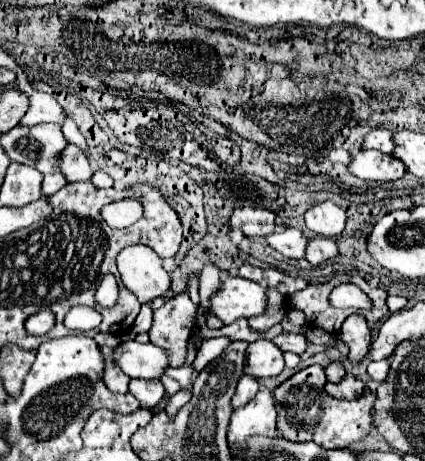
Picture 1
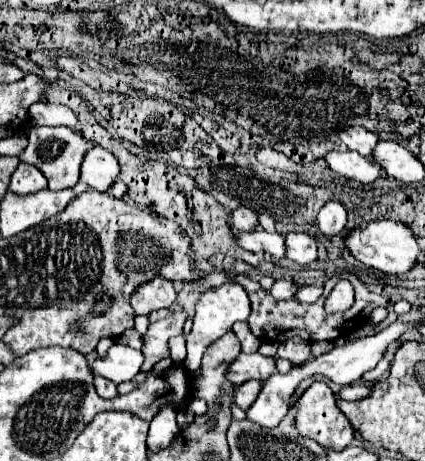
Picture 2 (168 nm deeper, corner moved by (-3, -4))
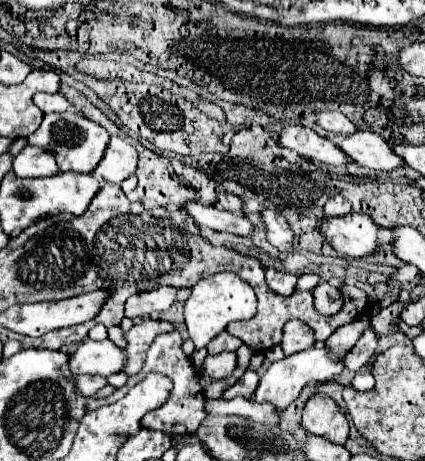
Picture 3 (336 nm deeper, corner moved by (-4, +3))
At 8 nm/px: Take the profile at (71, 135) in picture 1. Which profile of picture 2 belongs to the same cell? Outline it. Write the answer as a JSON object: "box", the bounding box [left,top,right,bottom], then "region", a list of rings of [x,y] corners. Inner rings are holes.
{"box":[29,102,77,130],"region":[[[35,102],[29,108],[29,120],[35,126],[57,126],[65,124],[73,130],[77,130],[77,116],[61,104],[47,104],[47,102]]]}

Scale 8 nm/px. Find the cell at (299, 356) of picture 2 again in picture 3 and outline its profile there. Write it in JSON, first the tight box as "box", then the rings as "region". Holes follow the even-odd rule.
{"box":[282,321,316,355],"region":[[[288,321],[282,329],[282,351],[284,355],[292,355],[292,353],[298,353],[298,351],[304,351],[308,347],[312,347],[316,343],[314,339],[314,333],[312,329],[302,323],[302,321]]]}

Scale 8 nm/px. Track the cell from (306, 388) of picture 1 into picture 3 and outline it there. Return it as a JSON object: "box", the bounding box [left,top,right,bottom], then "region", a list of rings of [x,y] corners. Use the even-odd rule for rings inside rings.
{"box":[302,395,348,445],"region":[[[314,395],[308,399],[302,413],[302,427],[308,433],[320,435],[338,445],[344,445],[348,439],[348,419],[340,407],[324,395]]]}

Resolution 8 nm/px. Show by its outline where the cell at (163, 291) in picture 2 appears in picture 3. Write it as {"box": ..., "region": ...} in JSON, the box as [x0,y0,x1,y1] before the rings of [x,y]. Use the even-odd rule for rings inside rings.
{"box":[124,287,176,319],"region":[[[158,287],[154,291],[136,293],[126,301],[124,315],[130,319],[142,319],[156,313],[162,313],[170,309],[170,305],[176,301],[176,289],[174,287]]]}

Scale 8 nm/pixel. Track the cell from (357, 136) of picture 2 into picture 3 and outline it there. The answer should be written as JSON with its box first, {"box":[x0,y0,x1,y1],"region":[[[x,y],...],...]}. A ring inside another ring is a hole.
{"box":[314,109,356,135],"region":[[[318,109],[314,113],[314,117],[316,117],[314,123],[324,131],[330,131],[330,133],[336,133],[336,135],[348,135],[348,133],[356,131],[354,123],[348,117],[344,117],[342,113],[338,113],[338,111],[322,111],[322,109]]]}

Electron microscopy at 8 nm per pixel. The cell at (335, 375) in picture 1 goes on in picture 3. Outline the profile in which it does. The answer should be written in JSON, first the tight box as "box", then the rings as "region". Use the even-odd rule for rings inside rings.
{"box":[352,375,374,391],"region":[[[356,375],[352,385],[356,391],[370,391],[374,387],[374,377],[372,375]]]}

